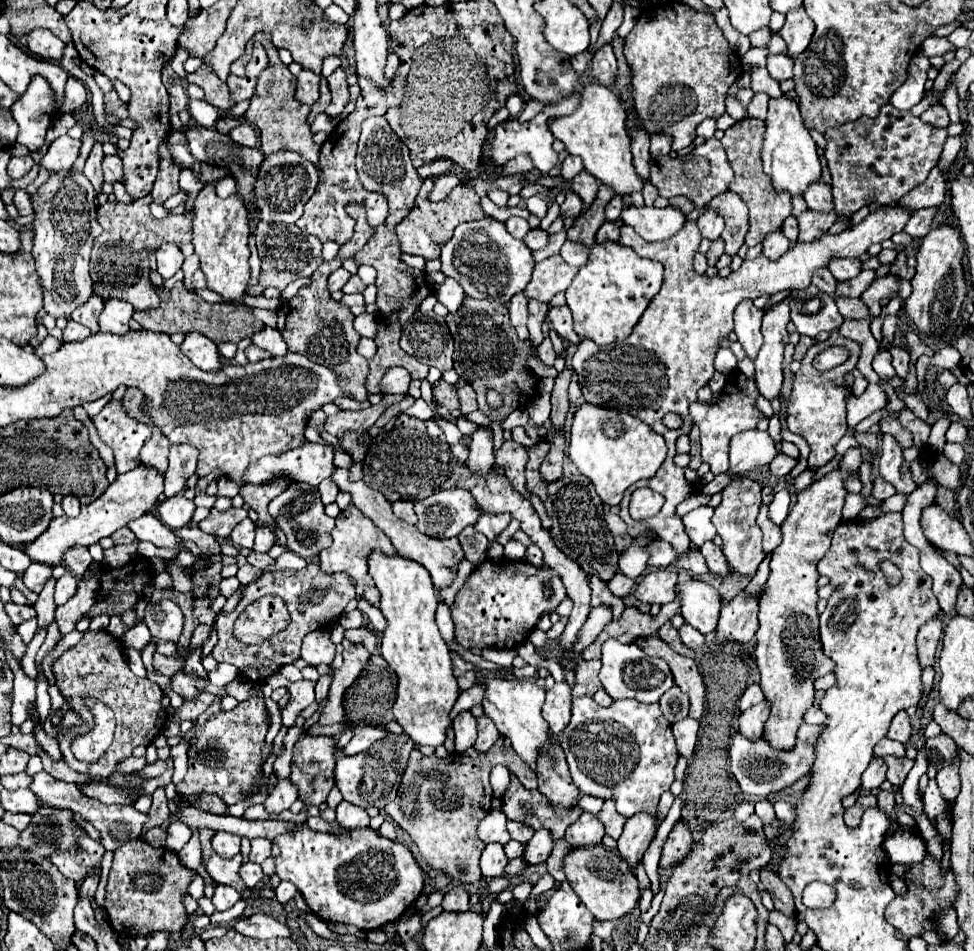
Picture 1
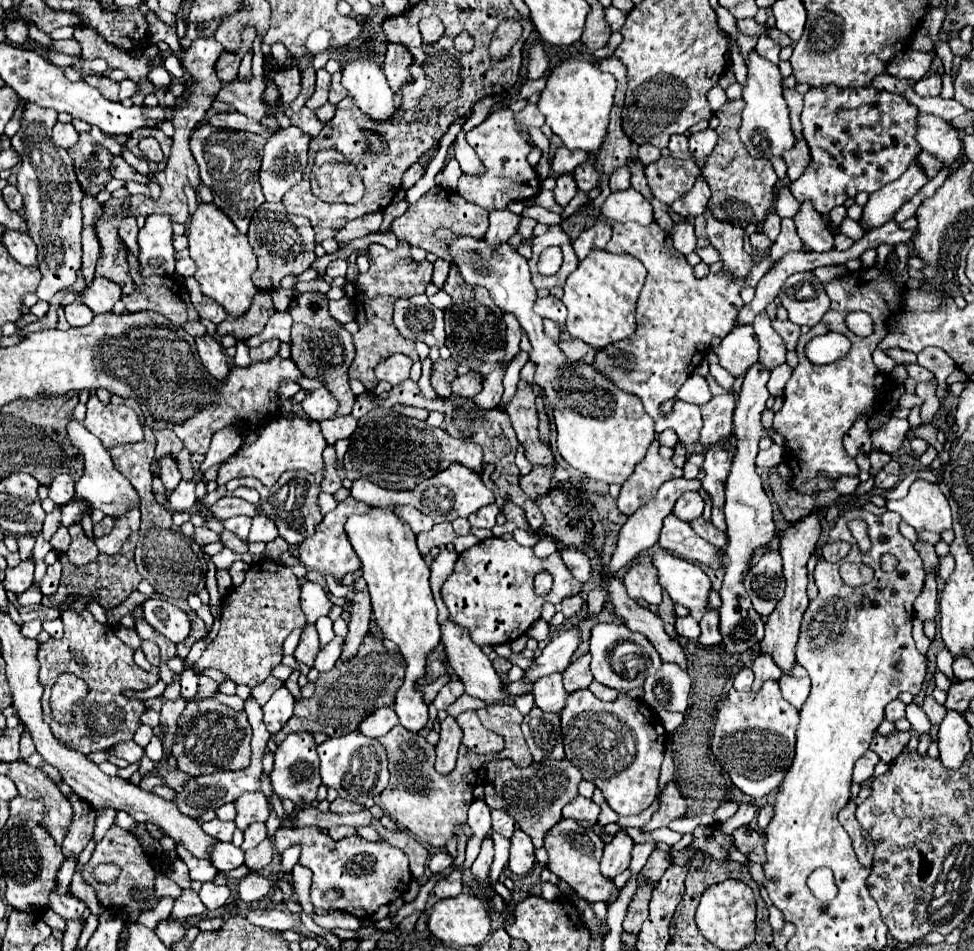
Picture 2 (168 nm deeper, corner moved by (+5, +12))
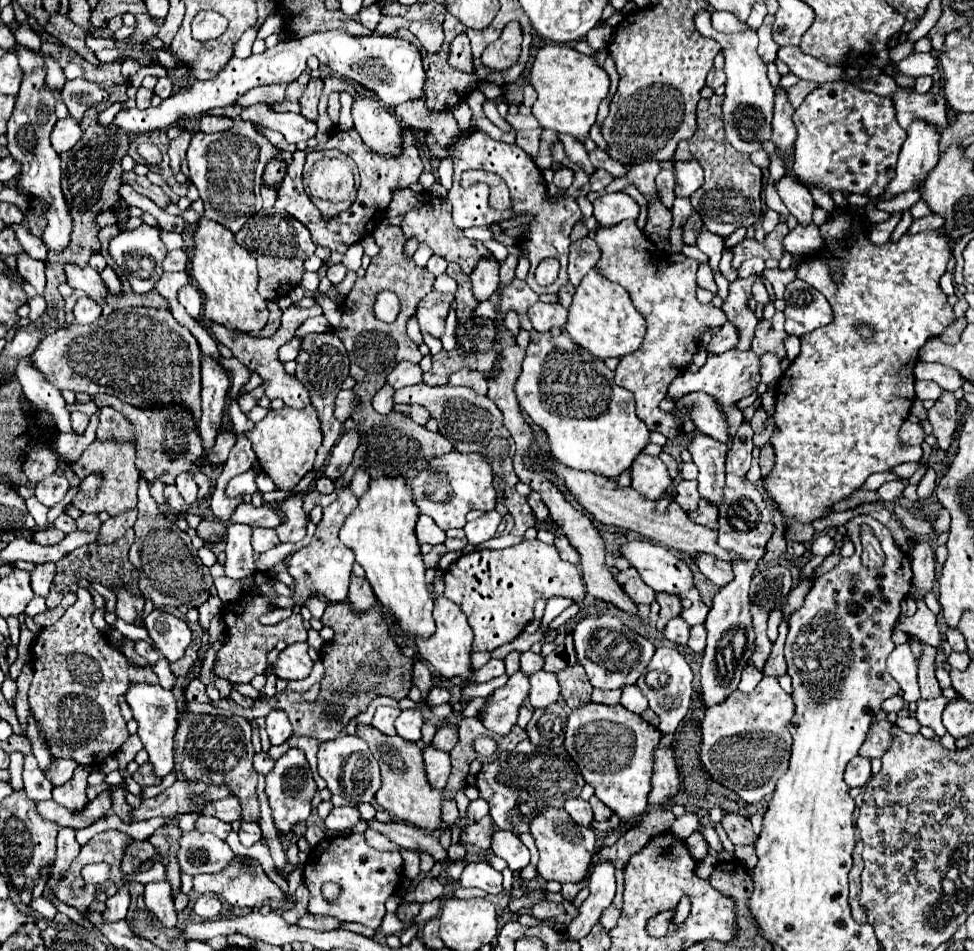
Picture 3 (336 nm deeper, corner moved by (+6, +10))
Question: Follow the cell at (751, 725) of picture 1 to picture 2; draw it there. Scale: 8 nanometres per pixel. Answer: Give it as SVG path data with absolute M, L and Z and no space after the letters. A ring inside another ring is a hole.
M767 654L757 656L757 660L753 662L753 672L755 672L755 682L751 692L757 692L765 680L777 680L781 676L781 670L777 668L777 664L773 664L773 660Z

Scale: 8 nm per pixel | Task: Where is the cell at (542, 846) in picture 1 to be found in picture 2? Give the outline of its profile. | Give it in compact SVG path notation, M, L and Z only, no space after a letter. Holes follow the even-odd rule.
M517 830L511 838L511 856L509 856L509 862L507 862L507 868L513 872L513 874L527 874L531 870L535 862L535 846L533 842L529 840L529 836L521 830Z

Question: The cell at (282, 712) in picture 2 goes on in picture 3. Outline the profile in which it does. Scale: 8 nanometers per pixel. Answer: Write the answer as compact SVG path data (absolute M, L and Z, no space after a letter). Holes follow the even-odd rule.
M272 710L266 716L266 732L268 732L270 742L274 746L284 744L292 736L292 728L290 728L290 722L288 722L286 714L280 712L280 710Z

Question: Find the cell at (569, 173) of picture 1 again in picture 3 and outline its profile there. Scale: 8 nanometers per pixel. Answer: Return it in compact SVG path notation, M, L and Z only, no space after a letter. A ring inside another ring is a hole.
M558 134L558 140L564 144L566 154L568 154L568 158L570 158L574 164L578 164L588 176L594 174L596 168L590 164L590 160L588 160L588 152L586 152L584 144L582 144L578 138L568 138L568 134Z

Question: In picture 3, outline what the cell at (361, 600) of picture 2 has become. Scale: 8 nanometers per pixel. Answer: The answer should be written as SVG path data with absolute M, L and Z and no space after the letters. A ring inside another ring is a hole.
M352 572L350 576L350 592L348 592L348 602L352 604L354 610L368 610L376 606L376 594L366 578L360 578Z

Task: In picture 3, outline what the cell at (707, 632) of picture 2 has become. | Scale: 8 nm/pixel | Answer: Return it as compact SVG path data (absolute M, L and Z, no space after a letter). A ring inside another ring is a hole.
M692 626L690 628L690 640L688 640L688 648L694 652L704 652L706 646L706 630L704 626Z

